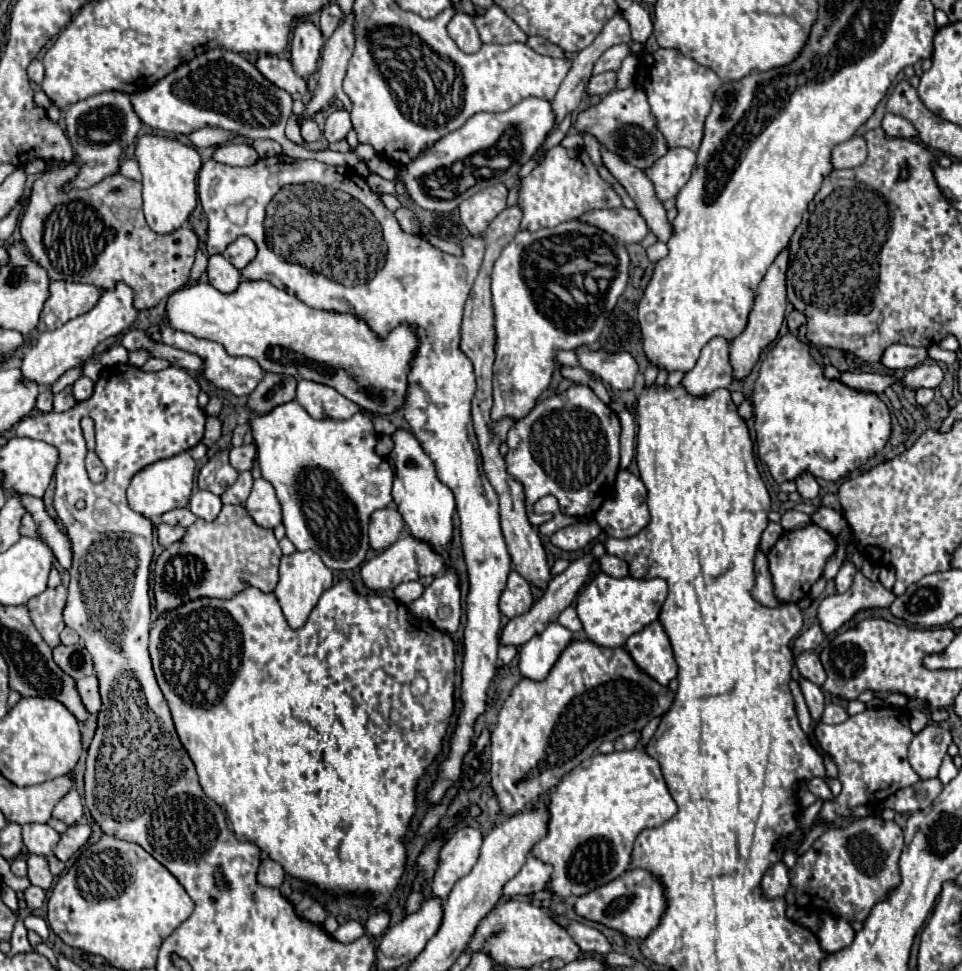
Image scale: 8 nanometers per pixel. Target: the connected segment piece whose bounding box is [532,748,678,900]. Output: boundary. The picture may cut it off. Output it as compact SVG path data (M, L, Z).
M644 748L622 750L622 752L614 750L610 754L596 752L592 758L578 764L570 774L566 774L560 780L560 784L548 794L548 802L550 802L548 834L534 846L532 854L542 862L554 866L552 878L546 888L556 892L562 900L566 900L568 896L582 896L622 876L630 866L630 856L632 856L632 846L636 836L646 828L662 826L678 810L664 782L660 764L654 758L650 758Z

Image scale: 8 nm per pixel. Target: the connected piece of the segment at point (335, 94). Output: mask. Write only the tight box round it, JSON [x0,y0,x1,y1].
[298,14,354,124]

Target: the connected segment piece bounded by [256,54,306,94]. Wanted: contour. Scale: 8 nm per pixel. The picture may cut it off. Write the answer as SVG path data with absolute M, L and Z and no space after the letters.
M264 54L264 56L258 58L256 68L258 68L272 84L276 84L278 88L282 88L282 90L286 90L286 92L290 92L290 94L294 94L294 92L304 94L304 92L306 92L306 80L302 80L302 78L294 72L290 60L286 60L286 58L278 58L278 56L268 56L268 54Z

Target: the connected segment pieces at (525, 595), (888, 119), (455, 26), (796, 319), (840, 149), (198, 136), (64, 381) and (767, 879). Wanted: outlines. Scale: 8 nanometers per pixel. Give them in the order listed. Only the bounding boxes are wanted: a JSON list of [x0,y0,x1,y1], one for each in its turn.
[[500,570,534,618],[882,114,916,138],[448,12,482,54],[786,310,806,334],[832,136,866,168],[190,128,236,148],[50,367,83,394],[760,862,790,900]]

